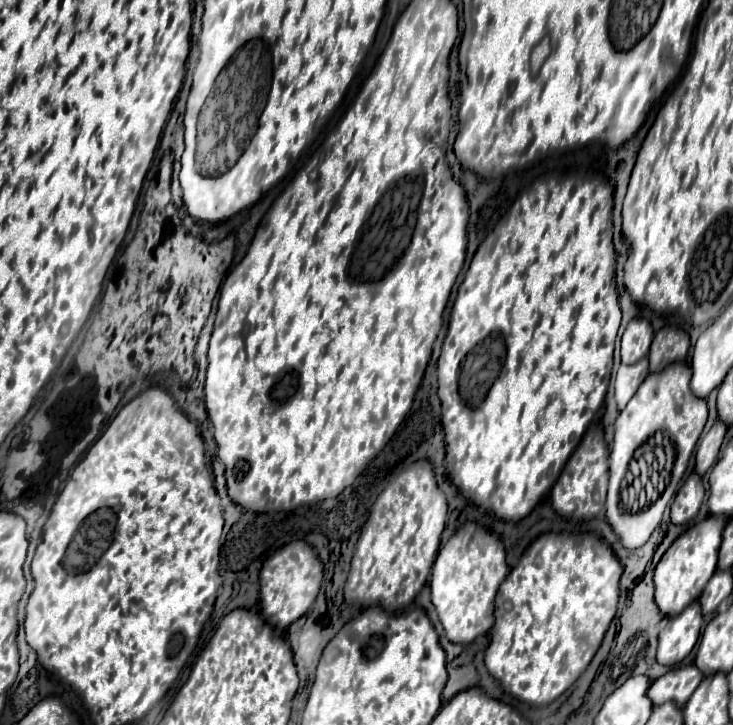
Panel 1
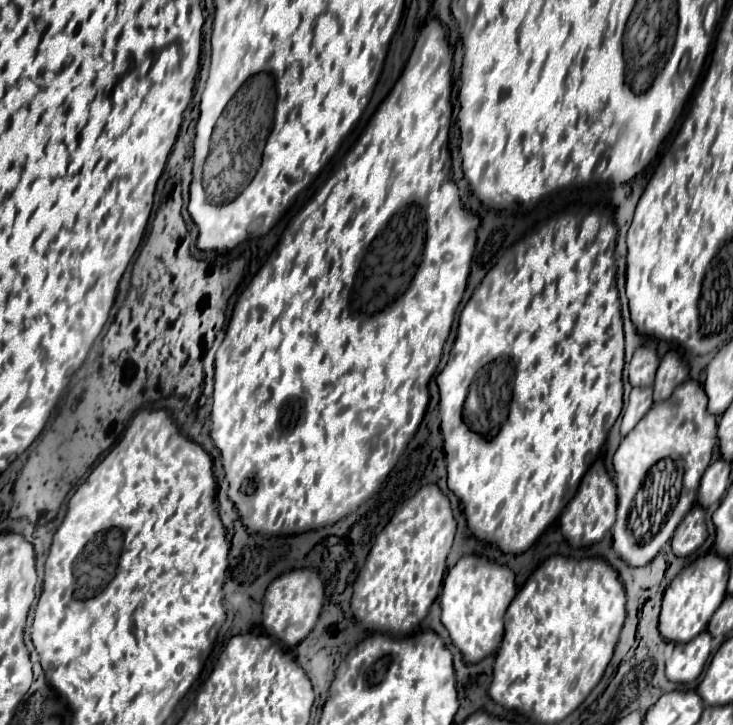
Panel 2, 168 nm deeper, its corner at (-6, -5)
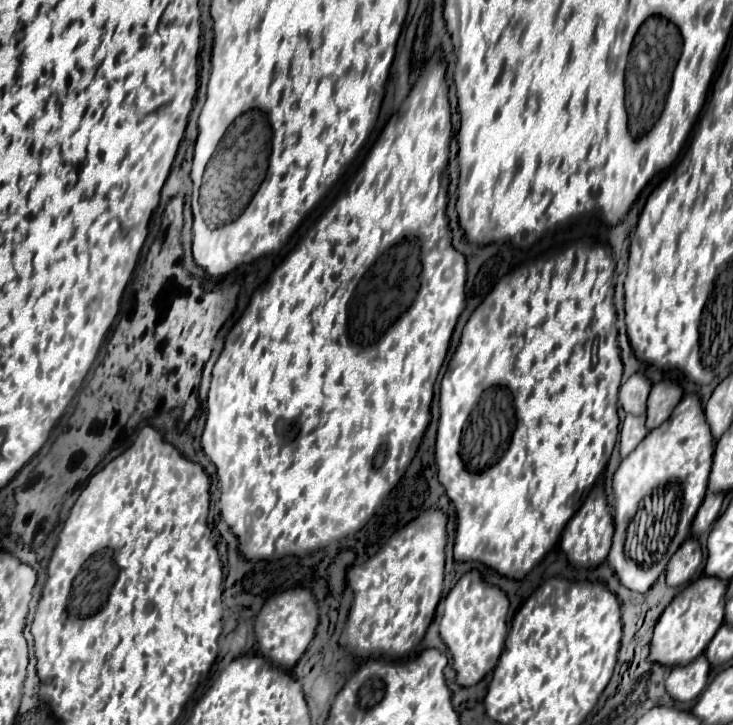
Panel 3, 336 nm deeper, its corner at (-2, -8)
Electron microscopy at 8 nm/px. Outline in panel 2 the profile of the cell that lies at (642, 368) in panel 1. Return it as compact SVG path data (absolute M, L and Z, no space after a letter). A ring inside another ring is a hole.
M633 389L629 395L629 405L627 411L623 413L623 421L621 421L621 435L625 437L639 421L641 417L645 417L645 413L651 409L653 405L653 389Z

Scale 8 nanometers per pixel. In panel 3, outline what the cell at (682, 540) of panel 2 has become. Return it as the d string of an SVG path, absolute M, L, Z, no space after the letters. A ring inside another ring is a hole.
M689 536L677 548L677 552L671 556L671 560L667 564L667 584L669 586L687 584L695 576L695 572L701 564L701 558L703 558L703 554L701 554L699 542L693 536Z

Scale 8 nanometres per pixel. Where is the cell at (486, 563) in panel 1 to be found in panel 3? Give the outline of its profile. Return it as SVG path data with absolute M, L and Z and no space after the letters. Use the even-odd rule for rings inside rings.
M469 570L443 598L443 606L445 612L439 628L441 638L453 656L453 666L457 670L457 684L473 686L487 672L495 668L499 654L503 650L503 642L507 636L507 610L509 610L507 594L501 588L487 584L477 570Z

